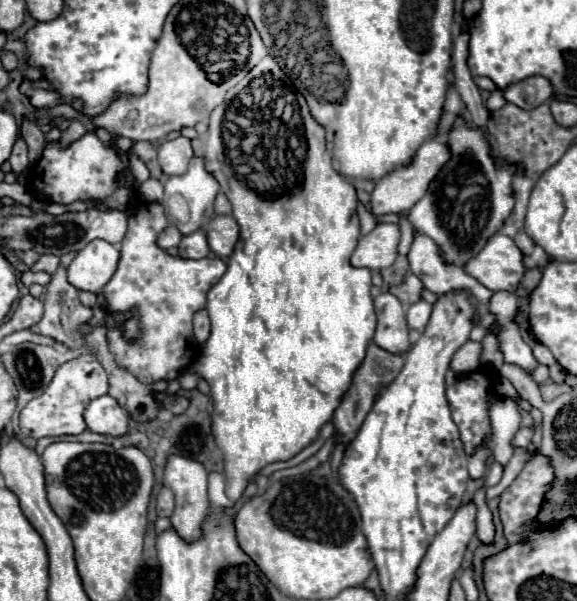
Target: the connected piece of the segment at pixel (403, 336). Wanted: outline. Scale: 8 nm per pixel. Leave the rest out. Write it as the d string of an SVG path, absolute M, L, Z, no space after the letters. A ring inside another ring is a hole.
M382 292L374 298L378 326L374 332L374 344L388 352L404 352L410 346L410 330L400 300L390 292Z

